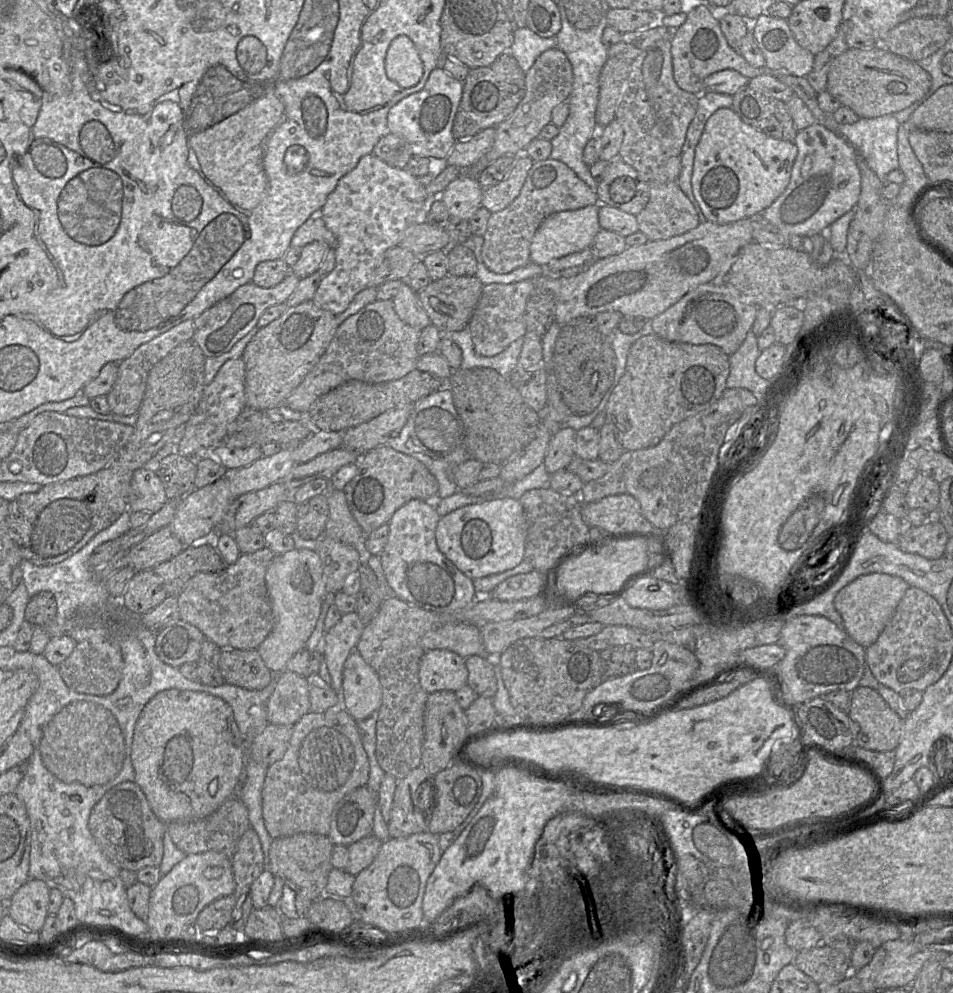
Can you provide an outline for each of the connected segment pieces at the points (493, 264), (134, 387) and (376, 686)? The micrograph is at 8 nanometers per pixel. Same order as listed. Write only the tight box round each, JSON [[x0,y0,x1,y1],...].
[[482,158,598,274],[106,319,193,416],[341,651,382,721]]

